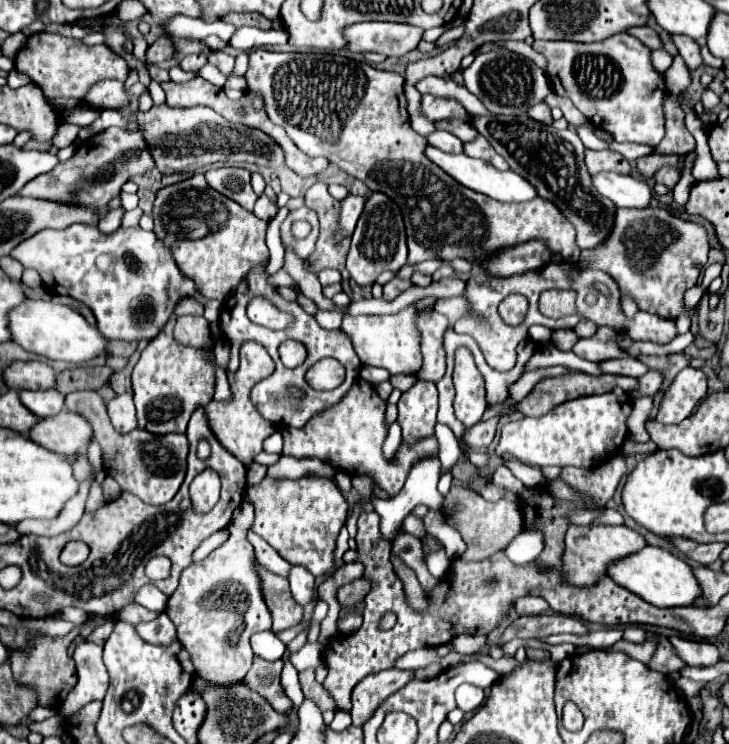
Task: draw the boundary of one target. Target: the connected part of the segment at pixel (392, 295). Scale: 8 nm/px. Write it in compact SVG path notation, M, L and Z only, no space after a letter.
M395 278L395 280L391 280L391 282L387 282L385 286L383 286L383 298L385 300L395 300L401 292L405 292L407 288L411 286L411 280L399 280L399 278Z

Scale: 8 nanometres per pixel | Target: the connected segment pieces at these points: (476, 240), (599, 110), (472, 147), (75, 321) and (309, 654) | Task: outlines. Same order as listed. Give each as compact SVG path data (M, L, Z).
M259 48L249 54L249 70L245 80L249 88L255 88L263 96L269 118L287 132L299 150L307 156L327 158L347 174L365 182L371 192L383 192L399 204L407 230L409 264L419 264L431 258L453 260L459 256L477 264L505 246L515 246L537 238L545 240L549 250L559 252L567 262L577 262L579 250L575 246L573 224L561 214L561 210L557 210L557 206L553 206L553 202L541 196L519 204L497 202L485 194L461 186L439 166L433 166L429 158L425 158L423 150L427 142L409 124L407 100L403 94L405 80L401 74L375 70L365 62L355 62L341 54L279 54Z
M627 32L613 34L599 42L571 42L571 40L535 40L533 50L543 54L547 60L547 76L553 90L559 96L571 98L571 102L589 118L595 128L601 128L613 136L617 142L637 142L657 146L665 136L665 114L663 98L667 96L663 76L651 66L651 50L637 42L637 38Z
M479 134L475 140L465 142L465 144L463 144L463 152L469 154L469 156L473 156L473 158L483 158L483 160L487 160L487 162L491 162L493 166L497 166L499 170L507 170L507 168L509 168L509 164L505 162L505 158L501 158L501 156L495 152L495 148L493 148L481 134Z
M25 298L19 306L15 306L9 312L9 332L11 340L21 348L41 354L45 358L65 360L73 364L85 364L87 360L107 350L107 340L101 336L97 328L89 326L79 312L71 310L69 306L45 300Z
M305 642L305 646L301 650L289 654L289 660L299 672L305 668L317 668L319 664L323 664L323 646Z

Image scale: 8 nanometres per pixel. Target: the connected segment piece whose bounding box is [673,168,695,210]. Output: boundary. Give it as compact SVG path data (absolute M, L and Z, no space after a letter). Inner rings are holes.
M691 168L689 170L685 170L683 172L683 176L681 176L681 180L677 182L677 186L673 188L673 200L675 200L675 204L683 210L685 208L685 204L687 204L687 198L689 198L689 188L691 188L691 184L695 182L695 178L693 178L693 174L691 174Z

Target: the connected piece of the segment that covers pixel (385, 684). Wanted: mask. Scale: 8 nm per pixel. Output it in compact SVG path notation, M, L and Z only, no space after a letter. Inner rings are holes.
M391 668L391 670L383 670L383 672L369 674L367 678L363 678L353 688L353 696L351 696L353 698L351 716L357 720L357 726L363 726L373 716L377 706L385 698L401 690L407 682L411 682L413 676L415 676L413 670Z

